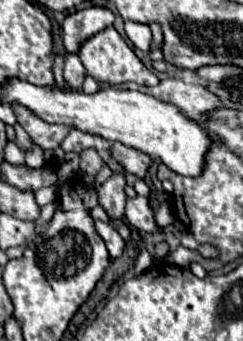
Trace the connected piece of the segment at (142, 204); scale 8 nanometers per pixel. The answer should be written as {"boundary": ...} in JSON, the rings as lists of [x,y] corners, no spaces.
{"boundary":[[[134,195],[134,197],[128,197],[126,201],[126,211],[124,211],[124,217],[130,225],[134,225],[136,229],[140,231],[146,231],[146,233],[154,233],[158,229],[156,221],[154,221],[154,213],[148,205],[148,199],[142,197],[142,195]]]}

